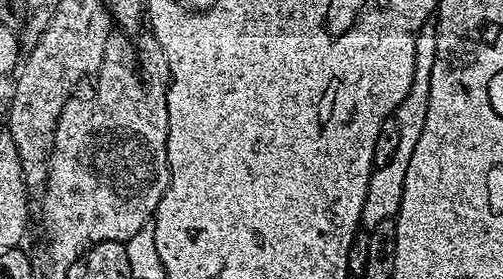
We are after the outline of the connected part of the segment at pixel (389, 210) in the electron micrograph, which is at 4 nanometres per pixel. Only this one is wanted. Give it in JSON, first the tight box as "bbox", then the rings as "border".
{"bbox":[361,24,436,231],"border":[[[433,24],[419,31],[416,39],[416,67],[412,87],[408,95],[404,95],[404,103],[400,103],[396,120],[400,127],[400,147],[396,147],[396,155],[388,159],[388,163],[377,166],[368,179],[368,195],[364,195],[361,228],[369,231],[380,227],[380,223],[394,221],[398,216],[400,199],[404,195],[404,175],[408,175],[408,159],[412,159],[412,151],[416,147],[416,139],[420,139],[420,131],[424,131],[424,123],[428,119],[428,91],[430,76],[436,59],[436,28]]]}

